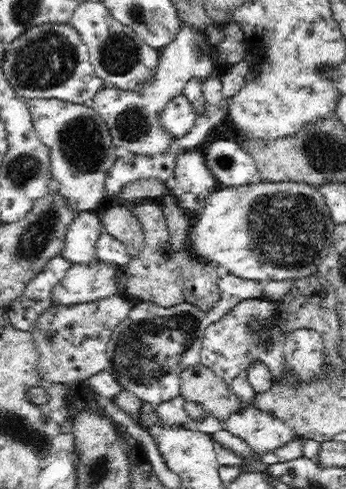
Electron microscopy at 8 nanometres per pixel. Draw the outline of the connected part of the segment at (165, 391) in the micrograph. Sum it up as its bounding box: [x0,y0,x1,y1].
[107,273,263,406]

